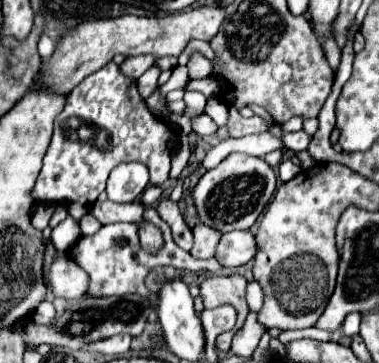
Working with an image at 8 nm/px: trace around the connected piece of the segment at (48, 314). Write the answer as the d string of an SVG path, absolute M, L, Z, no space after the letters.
M43 301L33 313L35 322L43 325L50 325L55 316L55 308L51 302Z

